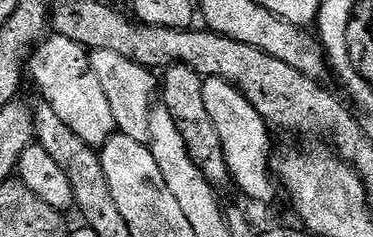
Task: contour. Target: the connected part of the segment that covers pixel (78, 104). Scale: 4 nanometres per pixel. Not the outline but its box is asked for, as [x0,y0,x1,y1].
[29,35,116,149]

